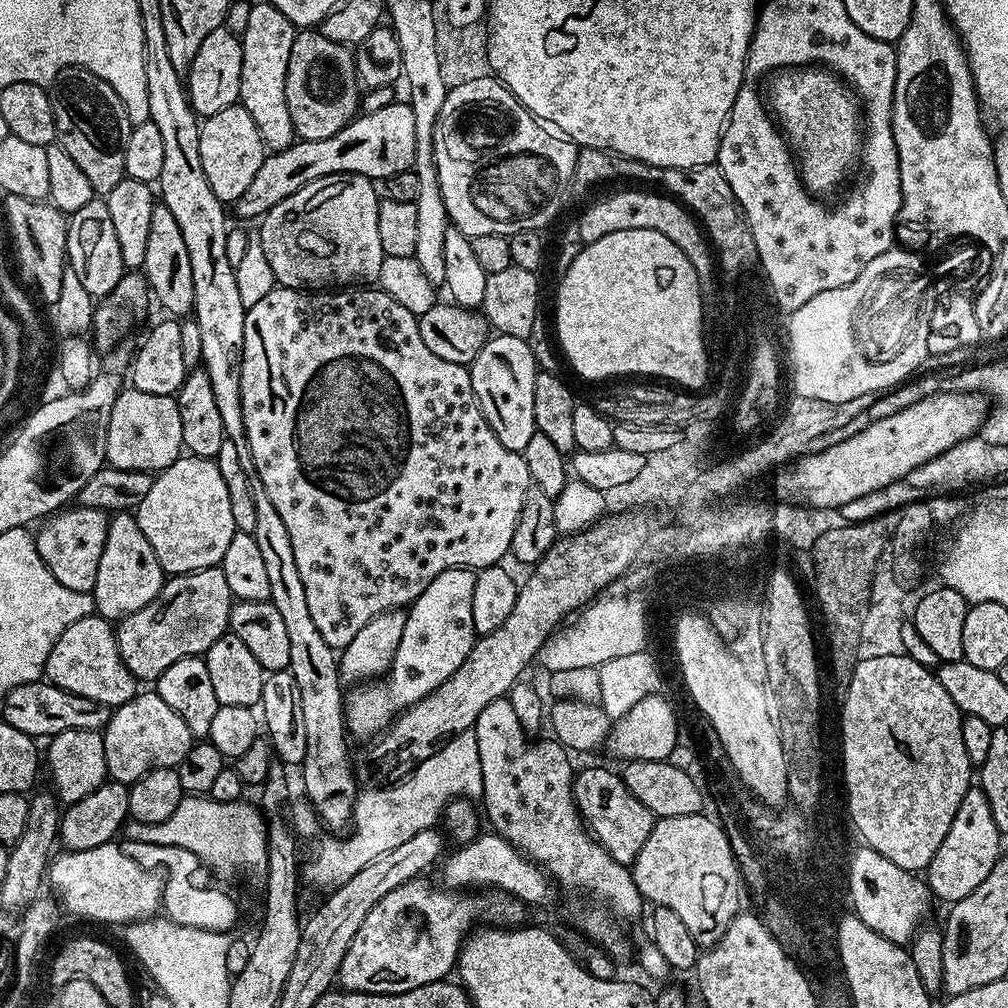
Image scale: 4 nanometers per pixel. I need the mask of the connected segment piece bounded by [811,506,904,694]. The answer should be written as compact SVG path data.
M903 507L883 512L860 523L847 523L819 536L811 548L815 570L812 573L816 600L828 630L830 666L834 674L837 693L848 691L854 670L860 663L858 658L862 625L871 600L872 576L879 567L882 554L891 537L892 529L903 518Z

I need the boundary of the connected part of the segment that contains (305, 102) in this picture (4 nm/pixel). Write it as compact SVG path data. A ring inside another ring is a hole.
M319 30L297 31L294 46L290 46L290 62L286 70L286 106L292 115L297 137L301 140L324 139L338 134L357 115L361 95L353 49L346 44L330 42L330 38L326 38Z

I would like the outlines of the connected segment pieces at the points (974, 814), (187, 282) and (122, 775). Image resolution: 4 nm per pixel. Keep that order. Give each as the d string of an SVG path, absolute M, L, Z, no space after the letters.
M978 786L968 788L962 798L962 806L958 806L958 814L954 814L954 822L950 822L950 830L946 830L946 838L942 838L942 846L938 846L938 854L934 854L934 858L930 858L928 863L926 883L929 893L937 901L945 900L945 905L951 906L966 898L966 894L978 890L978 886L986 882L986 874L994 870L997 860L1002 855L1000 843L1002 837L994 822L994 814L990 814L990 802L986 802L986 794Z
M163 202L153 203L150 214L150 235L146 241L146 262L142 275L147 287L157 302L165 308L172 318L184 318L192 312L194 302L194 273L190 270L190 253L186 251L186 242L182 238L182 230L178 230L178 222L174 214L166 210Z
M155 690L141 691L130 698L130 702L115 709L102 729L102 735L108 776L129 786L150 770L175 768L182 758L186 758L186 750L190 750L194 743L190 726L186 726L186 722L182 722L182 718L178 718L178 714L174 714L166 702L162 702Z

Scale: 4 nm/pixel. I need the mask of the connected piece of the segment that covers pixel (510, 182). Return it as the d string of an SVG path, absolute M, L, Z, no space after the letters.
M487 74L475 78L473 81L463 82L457 88L449 88L446 102L442 102L442 110L438 110L438 122L434 126L434 150L432 153L451 227L458 229L463 236L469 238L478 234L502 234L510 237L522 230L530 230L531 232L544 230L544 227L559 214L560 203L564 200L564 192L566 196L569 191L576 165L577 151L577 145L573 141L563 134L557 134L551 127L545 126L537 120L531 112L527 112L518 102L518 98L514 98L512 91L491 75Z

